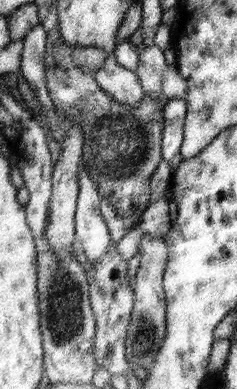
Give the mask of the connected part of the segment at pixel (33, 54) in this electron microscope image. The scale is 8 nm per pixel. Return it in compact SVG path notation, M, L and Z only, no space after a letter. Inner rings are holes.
M42 23L32 27L24 39L24 46L21 59L21 70L24 78L29 84L36 88L38 98L48 110L55 110L54 103L50 99L48 87L46 86L46 64L44 58L46 55L46 40L48 33Z

